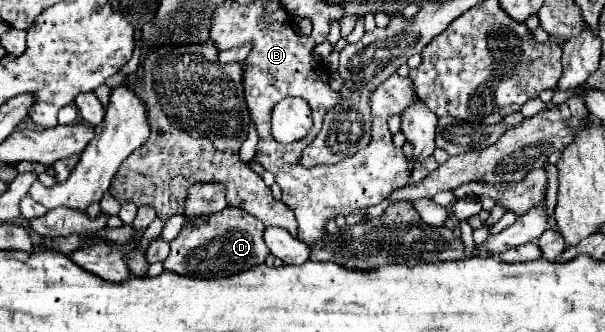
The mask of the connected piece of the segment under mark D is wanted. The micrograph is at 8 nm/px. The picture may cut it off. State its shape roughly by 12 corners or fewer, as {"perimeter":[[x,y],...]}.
{"perimeter":[[244,209],[196,217],[164,269],[220,279],[270,255]]}

